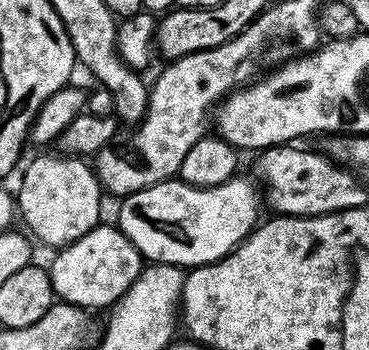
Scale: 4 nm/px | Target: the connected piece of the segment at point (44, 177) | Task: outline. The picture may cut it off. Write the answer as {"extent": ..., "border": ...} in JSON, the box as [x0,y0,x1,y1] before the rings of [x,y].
{"extent":[17,153,105,249],"border":[[[39,153],[23,171],[17,190],[17,211],[36,240],[48,243],[51,249],[62,249],[100,226],[99,202],[105,195],[90,162],[62,153],[43,154],[47,153]]]}

